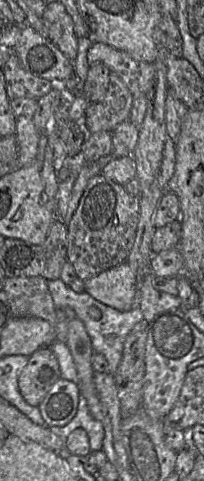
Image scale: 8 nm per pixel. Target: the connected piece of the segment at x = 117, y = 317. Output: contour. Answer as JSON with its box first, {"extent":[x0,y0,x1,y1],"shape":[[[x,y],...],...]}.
{"extent":[48,278,143,375],"shape":[[[60,278],[49,281],[48,287],[55,304],[71,308],[76,315],[75,317],[84,323],[91,338],[94,352],[104,355],[107,359],[108,365],[105,372],[115,375],[122,360],[124,343],[128,334],[138,322],[143,320],[140,308],[136,306],[129,311],[117,310],[96,300],[86,291],[80,293],[74,291]]]}

